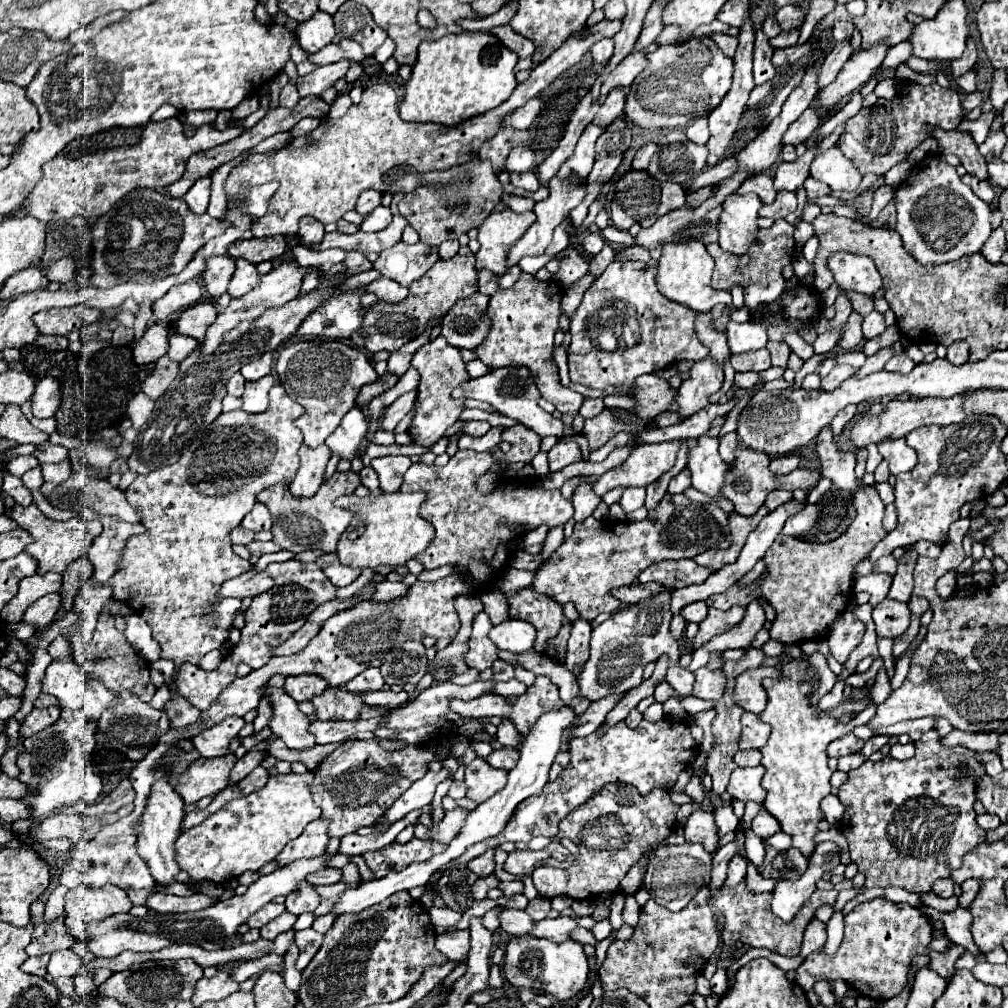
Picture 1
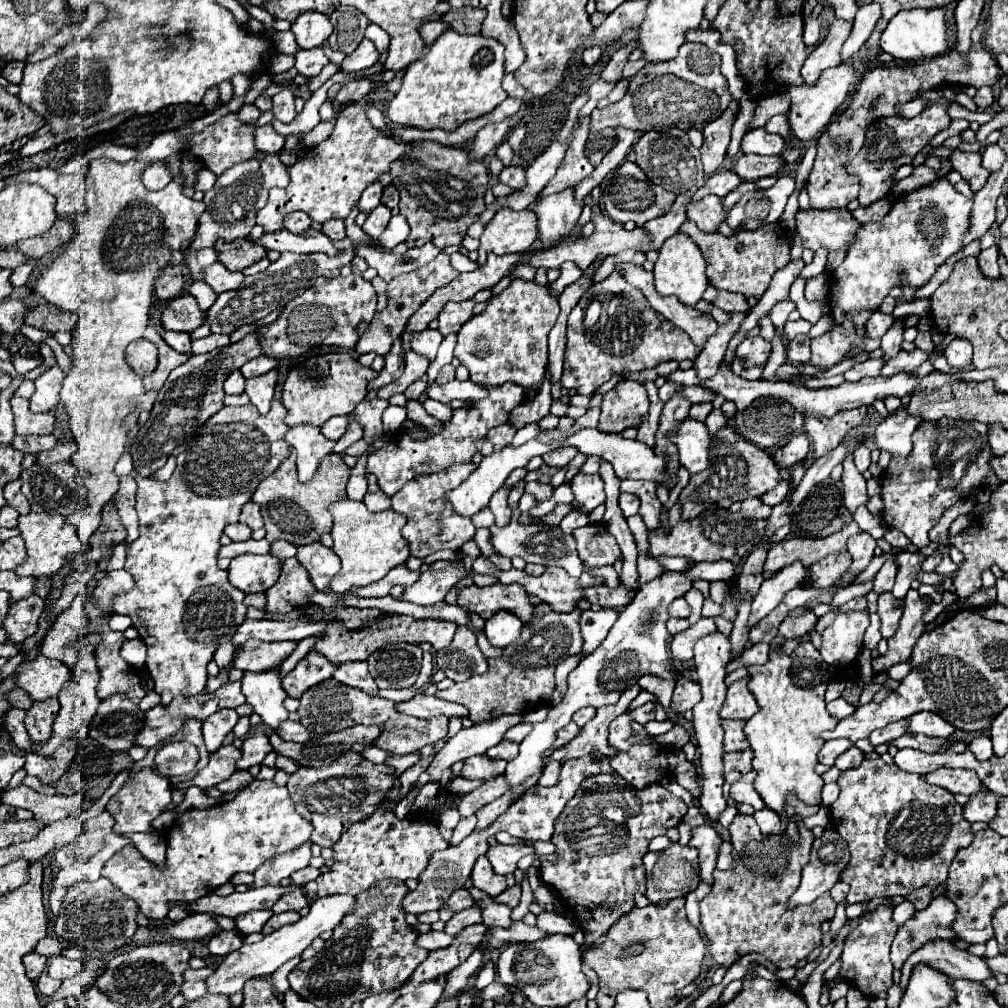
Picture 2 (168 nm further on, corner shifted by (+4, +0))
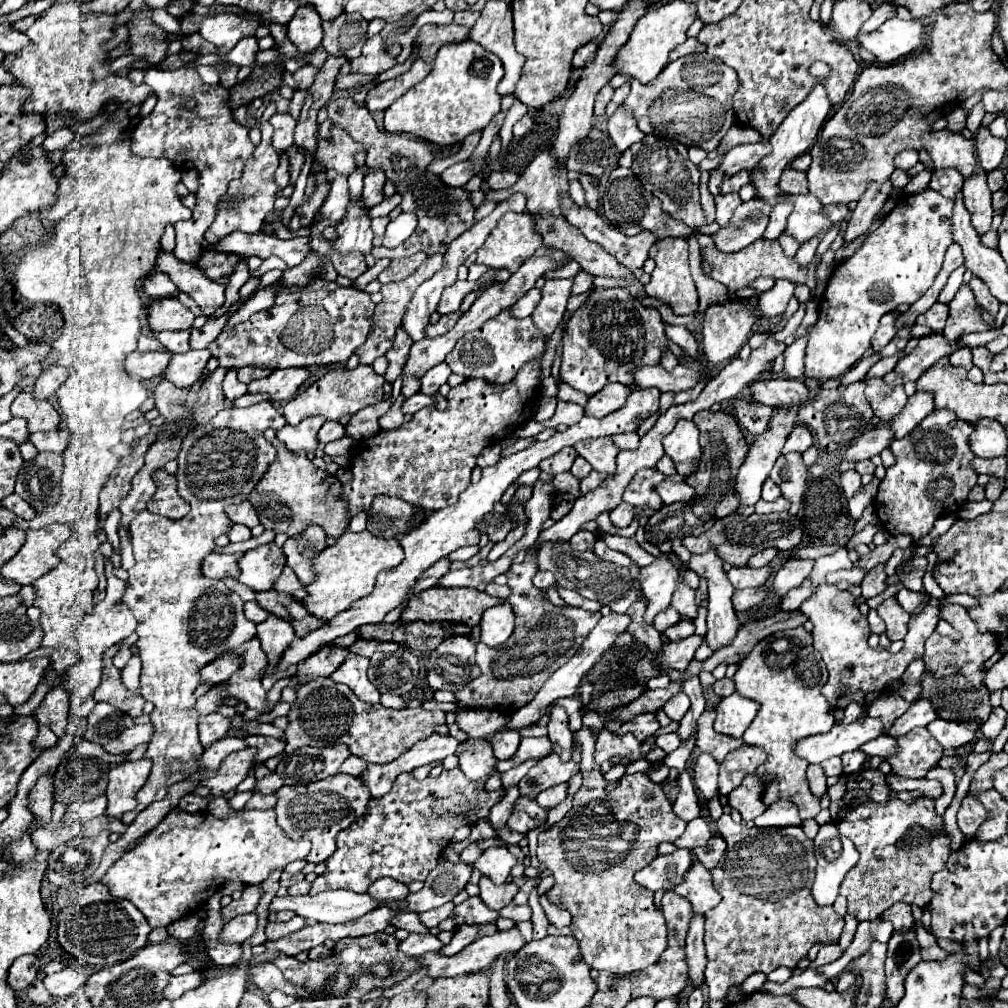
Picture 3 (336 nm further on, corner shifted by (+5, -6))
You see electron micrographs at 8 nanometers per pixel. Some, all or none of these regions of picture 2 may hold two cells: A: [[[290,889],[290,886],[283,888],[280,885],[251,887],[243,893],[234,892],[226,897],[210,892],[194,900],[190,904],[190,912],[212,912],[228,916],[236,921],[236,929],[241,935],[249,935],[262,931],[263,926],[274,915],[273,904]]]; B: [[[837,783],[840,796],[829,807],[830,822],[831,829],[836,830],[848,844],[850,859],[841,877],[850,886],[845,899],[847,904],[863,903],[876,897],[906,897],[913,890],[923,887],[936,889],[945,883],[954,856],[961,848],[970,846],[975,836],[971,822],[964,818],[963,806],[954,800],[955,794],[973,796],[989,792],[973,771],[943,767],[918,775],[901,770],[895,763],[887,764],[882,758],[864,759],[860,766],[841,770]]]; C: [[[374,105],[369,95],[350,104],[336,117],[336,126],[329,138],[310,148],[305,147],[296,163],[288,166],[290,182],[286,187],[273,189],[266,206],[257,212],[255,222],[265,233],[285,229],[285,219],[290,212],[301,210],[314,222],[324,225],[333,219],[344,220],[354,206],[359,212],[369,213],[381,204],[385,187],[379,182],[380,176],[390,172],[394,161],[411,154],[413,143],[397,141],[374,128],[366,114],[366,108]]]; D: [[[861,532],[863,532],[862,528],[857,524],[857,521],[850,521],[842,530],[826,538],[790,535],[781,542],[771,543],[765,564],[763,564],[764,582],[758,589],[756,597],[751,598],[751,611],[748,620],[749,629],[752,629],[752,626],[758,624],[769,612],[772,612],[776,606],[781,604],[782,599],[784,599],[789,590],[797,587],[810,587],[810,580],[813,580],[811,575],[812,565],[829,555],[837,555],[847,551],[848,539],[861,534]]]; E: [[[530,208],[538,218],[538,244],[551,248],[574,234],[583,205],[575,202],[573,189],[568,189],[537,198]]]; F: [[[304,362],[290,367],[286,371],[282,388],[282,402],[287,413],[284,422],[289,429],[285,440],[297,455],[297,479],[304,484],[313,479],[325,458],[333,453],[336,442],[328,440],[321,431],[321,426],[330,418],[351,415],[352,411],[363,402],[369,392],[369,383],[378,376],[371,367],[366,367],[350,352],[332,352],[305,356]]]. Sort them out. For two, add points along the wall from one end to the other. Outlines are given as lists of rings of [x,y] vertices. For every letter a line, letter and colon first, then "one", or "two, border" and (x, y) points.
A: two, border (271, 909), (264, 908), (245, 911), (233, 918)
B: two, border (927, 774), (926, 780), (929, 783), (941, 785), (954, 794)
C: two, border (378, 182), (373, 181), (360, 194), (357, 205)
D: two, border (764, 580), (787, 564), (797, 560), (805, 571), (798, 584), (799, 586)
E: one
F: two, border (289, 427), (303, 424), (320, 427)

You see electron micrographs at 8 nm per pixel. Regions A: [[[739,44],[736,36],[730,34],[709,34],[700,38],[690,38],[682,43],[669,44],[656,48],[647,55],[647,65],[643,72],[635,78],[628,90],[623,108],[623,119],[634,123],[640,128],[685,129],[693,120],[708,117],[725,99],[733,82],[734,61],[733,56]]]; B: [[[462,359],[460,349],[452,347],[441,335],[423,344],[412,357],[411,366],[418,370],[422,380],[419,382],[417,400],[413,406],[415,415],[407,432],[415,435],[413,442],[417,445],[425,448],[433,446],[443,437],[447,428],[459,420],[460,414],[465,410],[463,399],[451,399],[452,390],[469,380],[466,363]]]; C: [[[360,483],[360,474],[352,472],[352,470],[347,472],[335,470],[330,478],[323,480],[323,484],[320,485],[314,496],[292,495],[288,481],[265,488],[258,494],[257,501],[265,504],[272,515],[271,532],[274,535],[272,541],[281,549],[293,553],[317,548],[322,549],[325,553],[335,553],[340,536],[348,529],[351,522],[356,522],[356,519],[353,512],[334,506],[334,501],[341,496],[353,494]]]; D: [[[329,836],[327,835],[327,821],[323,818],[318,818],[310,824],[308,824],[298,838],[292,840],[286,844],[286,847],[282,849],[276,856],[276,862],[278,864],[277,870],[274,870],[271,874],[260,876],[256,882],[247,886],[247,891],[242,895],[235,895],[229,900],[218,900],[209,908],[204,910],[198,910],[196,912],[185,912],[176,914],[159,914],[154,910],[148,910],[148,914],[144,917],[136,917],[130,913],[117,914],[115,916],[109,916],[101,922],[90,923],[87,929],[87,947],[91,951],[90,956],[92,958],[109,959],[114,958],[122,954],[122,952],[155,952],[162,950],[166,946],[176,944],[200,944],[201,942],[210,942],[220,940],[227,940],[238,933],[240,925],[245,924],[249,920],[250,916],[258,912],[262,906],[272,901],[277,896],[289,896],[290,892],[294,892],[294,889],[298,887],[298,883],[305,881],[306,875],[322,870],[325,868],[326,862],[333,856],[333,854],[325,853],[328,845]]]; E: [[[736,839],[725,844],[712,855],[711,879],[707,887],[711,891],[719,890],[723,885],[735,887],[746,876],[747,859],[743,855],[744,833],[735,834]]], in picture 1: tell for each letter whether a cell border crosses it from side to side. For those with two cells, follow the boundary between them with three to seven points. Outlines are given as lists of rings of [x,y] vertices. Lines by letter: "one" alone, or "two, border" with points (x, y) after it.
A: two, border (709, 35), (713, 42), (726, 55), (732, 58)
B: one
C: one
D: two, border (324, 853), (317, 858), (296, 859), (293, 862), (278, 867)
E: two, border (742, 852), (736, 853), (727, 862), (725, 884)

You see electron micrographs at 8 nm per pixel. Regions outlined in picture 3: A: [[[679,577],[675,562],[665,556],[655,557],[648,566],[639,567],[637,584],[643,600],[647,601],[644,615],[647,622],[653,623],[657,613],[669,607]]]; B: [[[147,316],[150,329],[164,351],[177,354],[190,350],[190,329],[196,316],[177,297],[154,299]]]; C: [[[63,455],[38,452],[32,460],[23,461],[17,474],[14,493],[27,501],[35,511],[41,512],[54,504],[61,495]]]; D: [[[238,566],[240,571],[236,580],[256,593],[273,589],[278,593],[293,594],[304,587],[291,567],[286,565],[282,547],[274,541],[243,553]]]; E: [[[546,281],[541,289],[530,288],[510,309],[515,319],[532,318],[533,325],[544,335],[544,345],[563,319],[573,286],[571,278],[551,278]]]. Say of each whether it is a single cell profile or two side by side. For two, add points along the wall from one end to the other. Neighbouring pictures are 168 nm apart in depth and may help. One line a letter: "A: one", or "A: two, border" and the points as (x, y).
A: one
B: two, border (189, 331), (185, 329), (163, 330), (154, 333)
C: one
D: two, border (285, 564), (279, 576), (272, 584), (272, 588)
E: two, border (540, 289), (540, 299), (530, 317)

